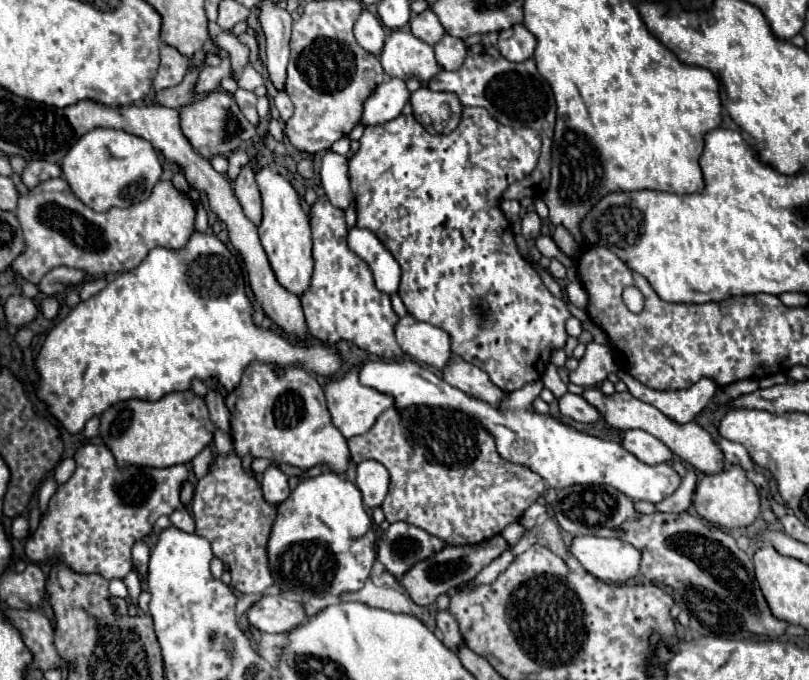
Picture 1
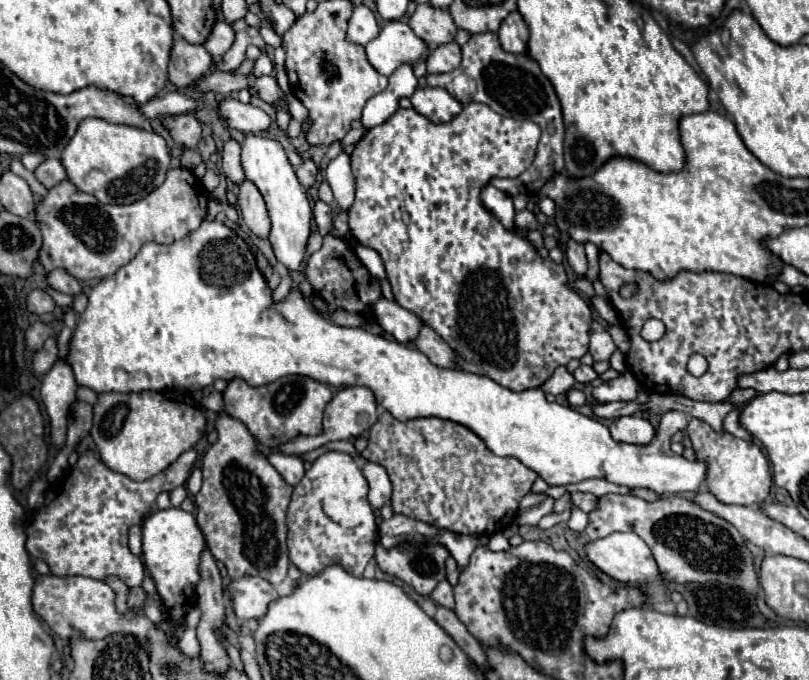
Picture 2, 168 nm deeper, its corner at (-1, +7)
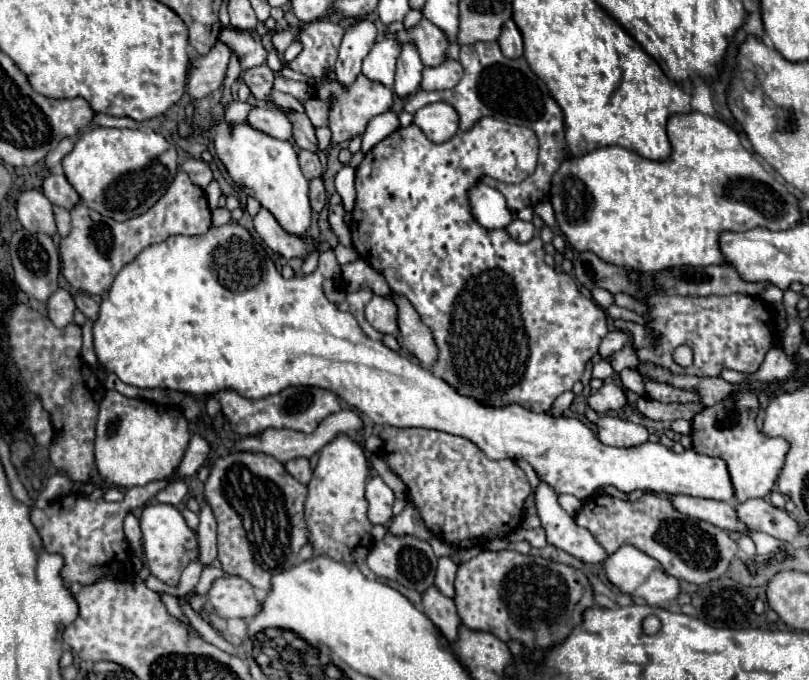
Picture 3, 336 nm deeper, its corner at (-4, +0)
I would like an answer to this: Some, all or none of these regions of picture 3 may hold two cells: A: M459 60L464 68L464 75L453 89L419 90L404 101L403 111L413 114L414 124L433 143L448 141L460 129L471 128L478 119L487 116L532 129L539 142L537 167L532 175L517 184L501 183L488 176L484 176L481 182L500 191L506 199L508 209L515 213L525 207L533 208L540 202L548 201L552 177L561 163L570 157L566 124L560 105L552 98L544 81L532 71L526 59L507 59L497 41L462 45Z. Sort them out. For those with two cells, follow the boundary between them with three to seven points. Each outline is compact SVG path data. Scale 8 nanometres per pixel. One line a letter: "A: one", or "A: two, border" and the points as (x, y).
A: two, border (413, 114), (421, 106), (429, 102), (441, 100), (447, 102), (456, 111), (460, 128)

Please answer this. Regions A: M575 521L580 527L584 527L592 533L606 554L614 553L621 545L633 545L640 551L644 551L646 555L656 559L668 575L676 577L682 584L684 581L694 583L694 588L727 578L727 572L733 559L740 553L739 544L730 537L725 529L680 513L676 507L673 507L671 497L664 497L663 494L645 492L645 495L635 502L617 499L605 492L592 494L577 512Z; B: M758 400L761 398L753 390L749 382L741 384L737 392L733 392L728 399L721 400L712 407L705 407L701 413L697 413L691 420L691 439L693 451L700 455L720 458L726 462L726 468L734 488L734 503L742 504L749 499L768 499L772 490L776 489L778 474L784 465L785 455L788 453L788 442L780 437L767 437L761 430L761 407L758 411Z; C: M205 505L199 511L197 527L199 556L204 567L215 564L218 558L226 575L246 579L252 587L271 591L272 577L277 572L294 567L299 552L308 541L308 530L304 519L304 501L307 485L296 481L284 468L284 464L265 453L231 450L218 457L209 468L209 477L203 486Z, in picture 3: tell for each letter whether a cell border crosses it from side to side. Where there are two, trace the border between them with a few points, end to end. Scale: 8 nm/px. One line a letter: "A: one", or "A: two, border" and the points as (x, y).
A: one
B: one
C: two, border (206, 503), (216, 523), (217, 557)

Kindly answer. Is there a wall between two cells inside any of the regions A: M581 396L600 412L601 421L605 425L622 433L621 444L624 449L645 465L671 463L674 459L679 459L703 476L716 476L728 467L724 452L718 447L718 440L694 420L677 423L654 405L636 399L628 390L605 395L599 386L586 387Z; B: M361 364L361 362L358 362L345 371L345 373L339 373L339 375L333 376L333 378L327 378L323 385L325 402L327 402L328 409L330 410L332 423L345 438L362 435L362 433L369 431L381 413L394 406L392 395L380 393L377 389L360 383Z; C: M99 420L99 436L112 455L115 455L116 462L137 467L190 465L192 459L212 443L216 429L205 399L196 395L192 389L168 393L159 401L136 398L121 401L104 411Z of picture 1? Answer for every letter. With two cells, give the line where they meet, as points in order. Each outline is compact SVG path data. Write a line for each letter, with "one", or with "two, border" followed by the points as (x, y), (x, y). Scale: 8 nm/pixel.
A: two, border (622, 433), (632, 428), (646, 430), (655, 436), (675, 458)
B: one
C: one

